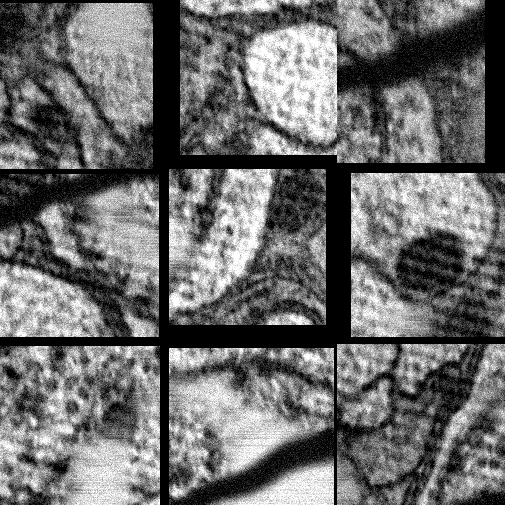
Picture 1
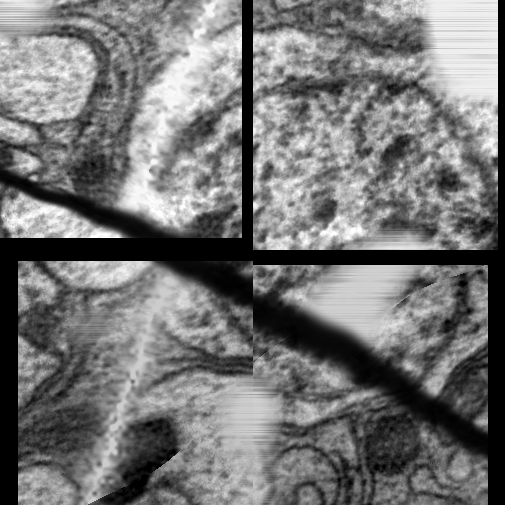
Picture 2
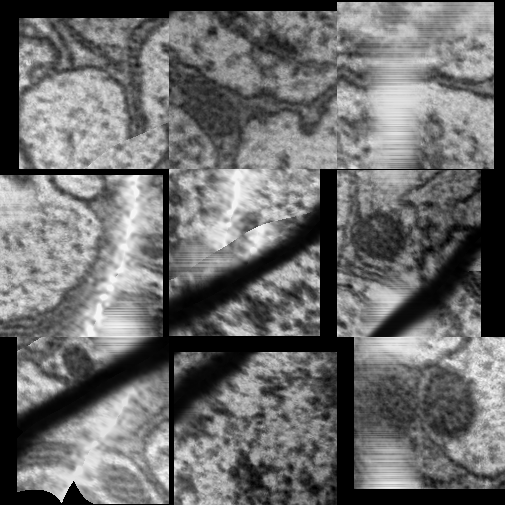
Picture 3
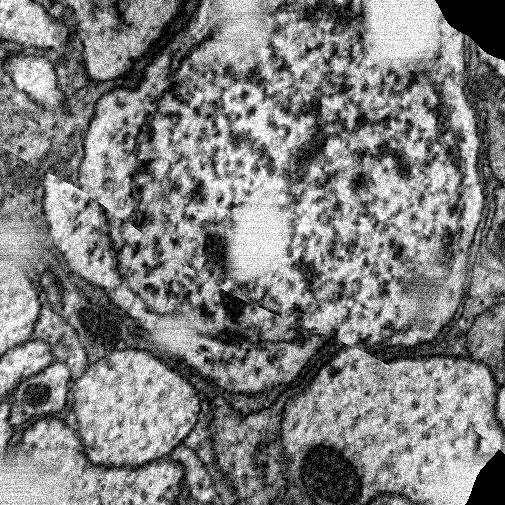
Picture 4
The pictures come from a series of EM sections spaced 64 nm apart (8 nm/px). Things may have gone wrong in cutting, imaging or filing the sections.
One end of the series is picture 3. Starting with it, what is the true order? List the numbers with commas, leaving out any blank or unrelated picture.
3, 4, 1, 2

